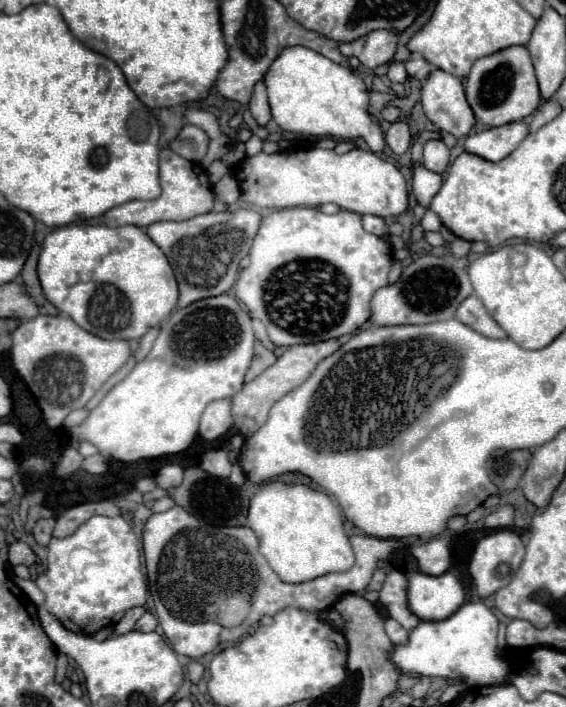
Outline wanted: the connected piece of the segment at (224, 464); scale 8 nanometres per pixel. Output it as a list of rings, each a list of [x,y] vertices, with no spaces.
[[[208,450],[202,456],[200,468],[218,476],[218,478],[228,478],[232,472],[232,462],[224,450]]]

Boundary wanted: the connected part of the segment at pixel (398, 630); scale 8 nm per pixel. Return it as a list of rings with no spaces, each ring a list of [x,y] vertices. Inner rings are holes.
[[[386,618],[384,622],[384,628],[386,628],[386,634],[388,638],[394,642],[394,644],[404,644],[404,640],[408,640],[408,632],[392,618]]]

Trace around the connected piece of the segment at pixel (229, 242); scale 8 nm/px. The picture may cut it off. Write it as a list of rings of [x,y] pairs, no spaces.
[[[242,208],[238,212],[208,212],[184,222],[154,222],[146,228],[146,234],[174,268],[180,286],[180,308],[208,296],[220,296],[232,288],[240,270],[240,260],[248,254],[260,220],[262,216],[258,212]]]

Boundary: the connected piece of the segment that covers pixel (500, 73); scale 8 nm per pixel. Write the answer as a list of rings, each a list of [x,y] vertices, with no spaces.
[[[526,46],[504,48],[496,54],[476,60],[466,78],[464,90],[466,90],[468,102],[474,110],[476,120],[484,122],[486,126],[504,126],[510,122],[524,120],[542,102],[540,90],[536,84],[536,74],[532,68],[532,60],[528,56]]]

